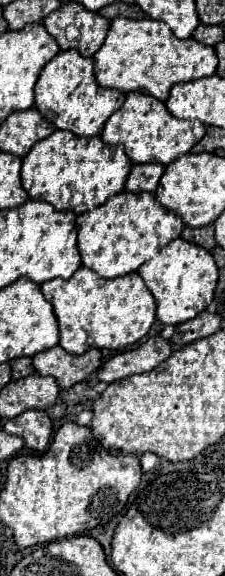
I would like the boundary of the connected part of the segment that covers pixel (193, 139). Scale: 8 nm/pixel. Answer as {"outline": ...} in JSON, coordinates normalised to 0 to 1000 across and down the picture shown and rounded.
{"outline":[[[573,161],[564,175],[529,193],[511,193],[449,231],[449,241],[484,252],[547,252],[564,273],[591,283],[716,283],[751,286],[893,245],[911,234],[911,217],[893,210],[787,207],[751,196],[724,175],[698,175],[662,161]]]}

